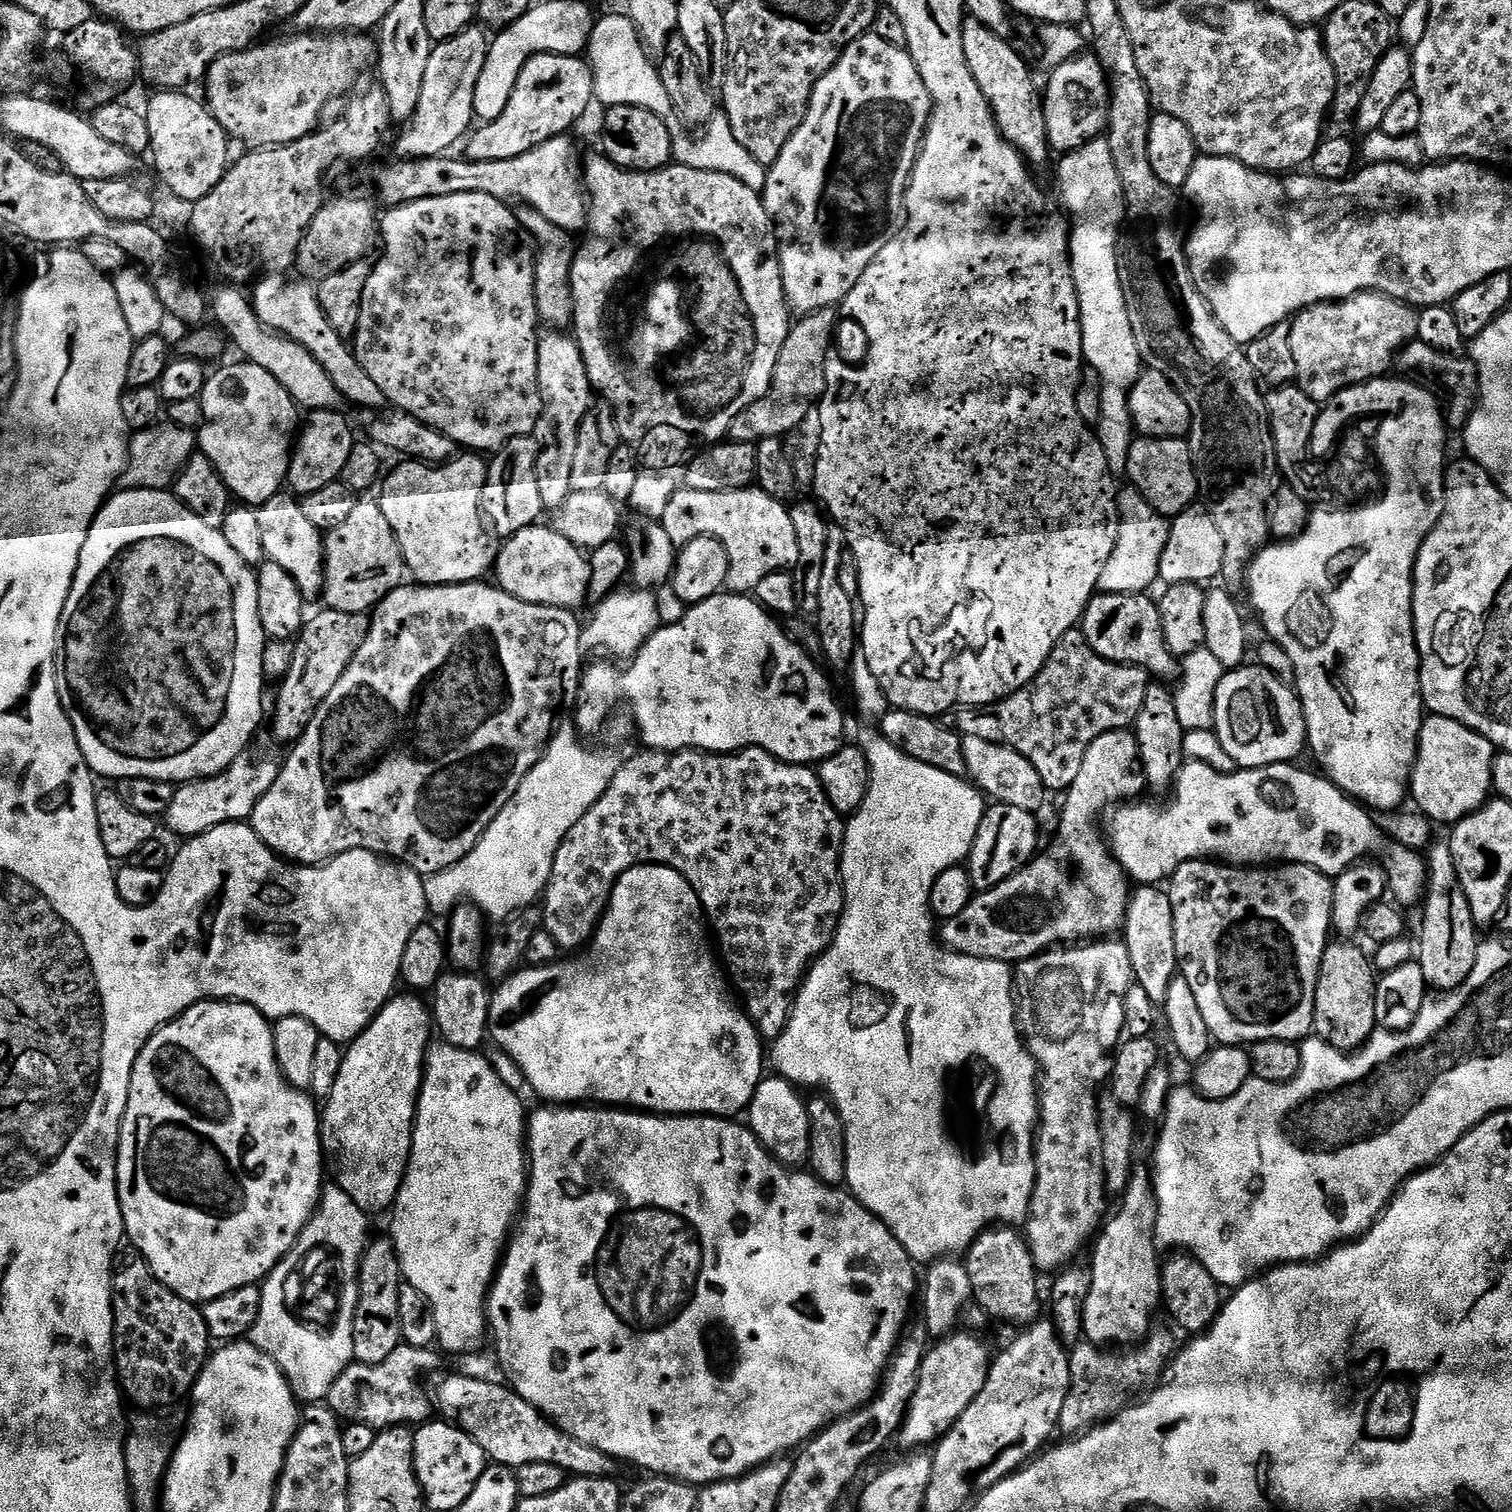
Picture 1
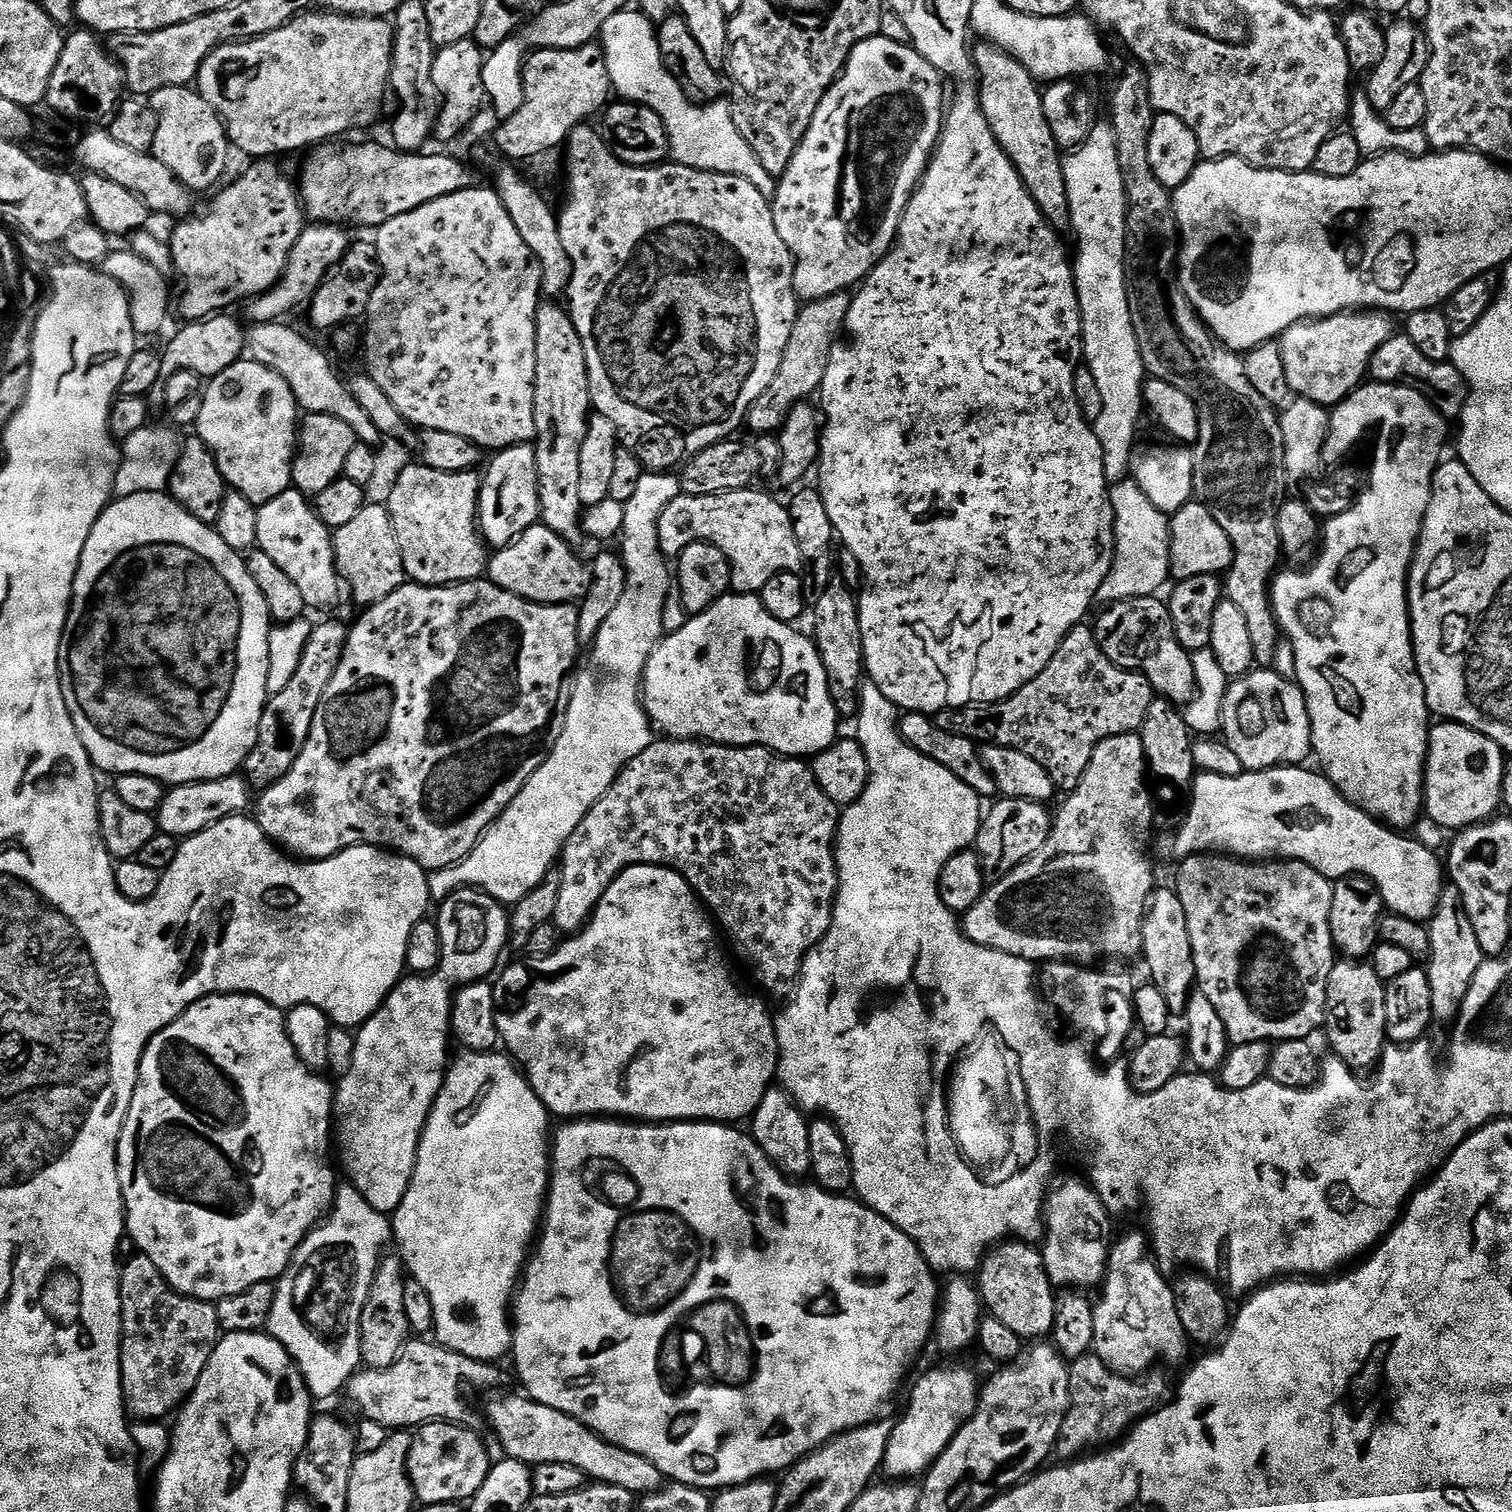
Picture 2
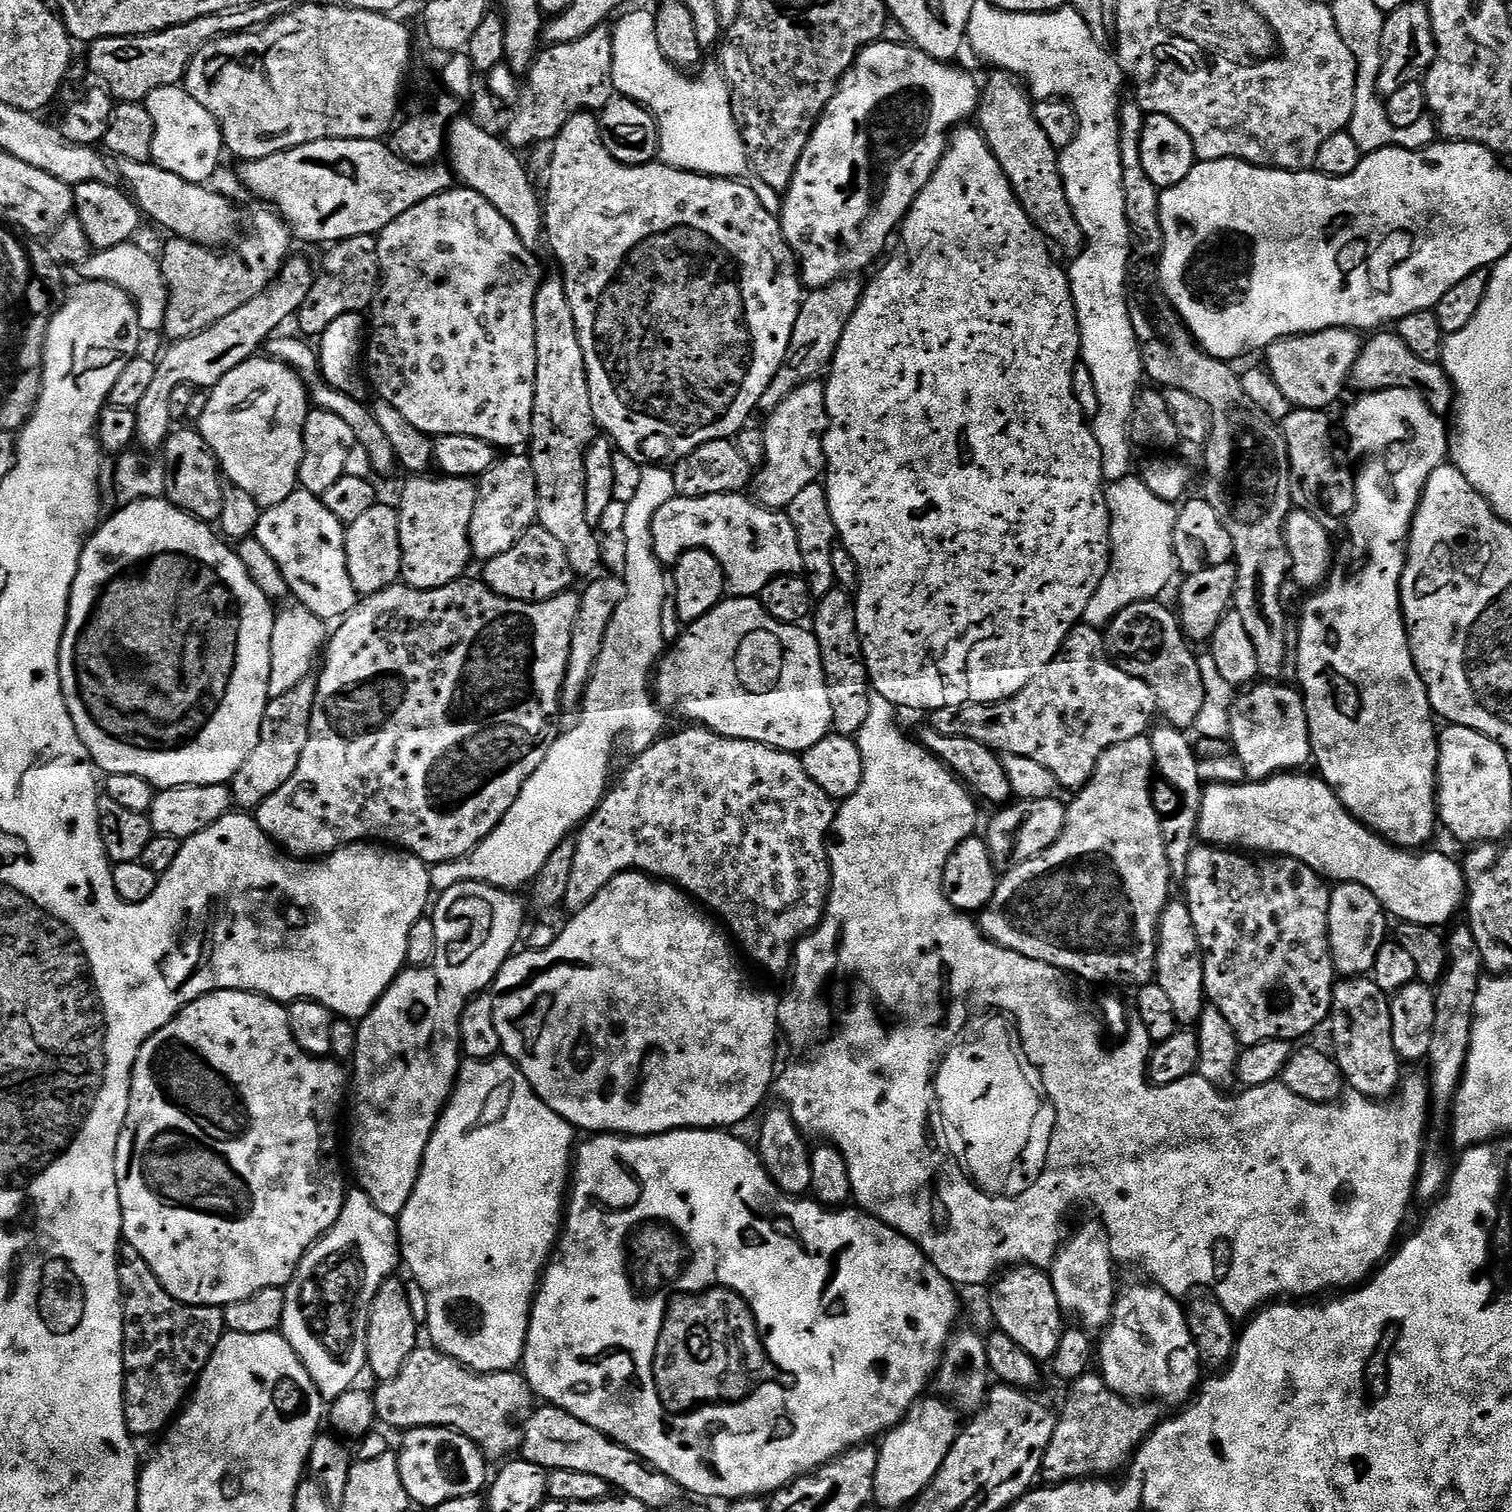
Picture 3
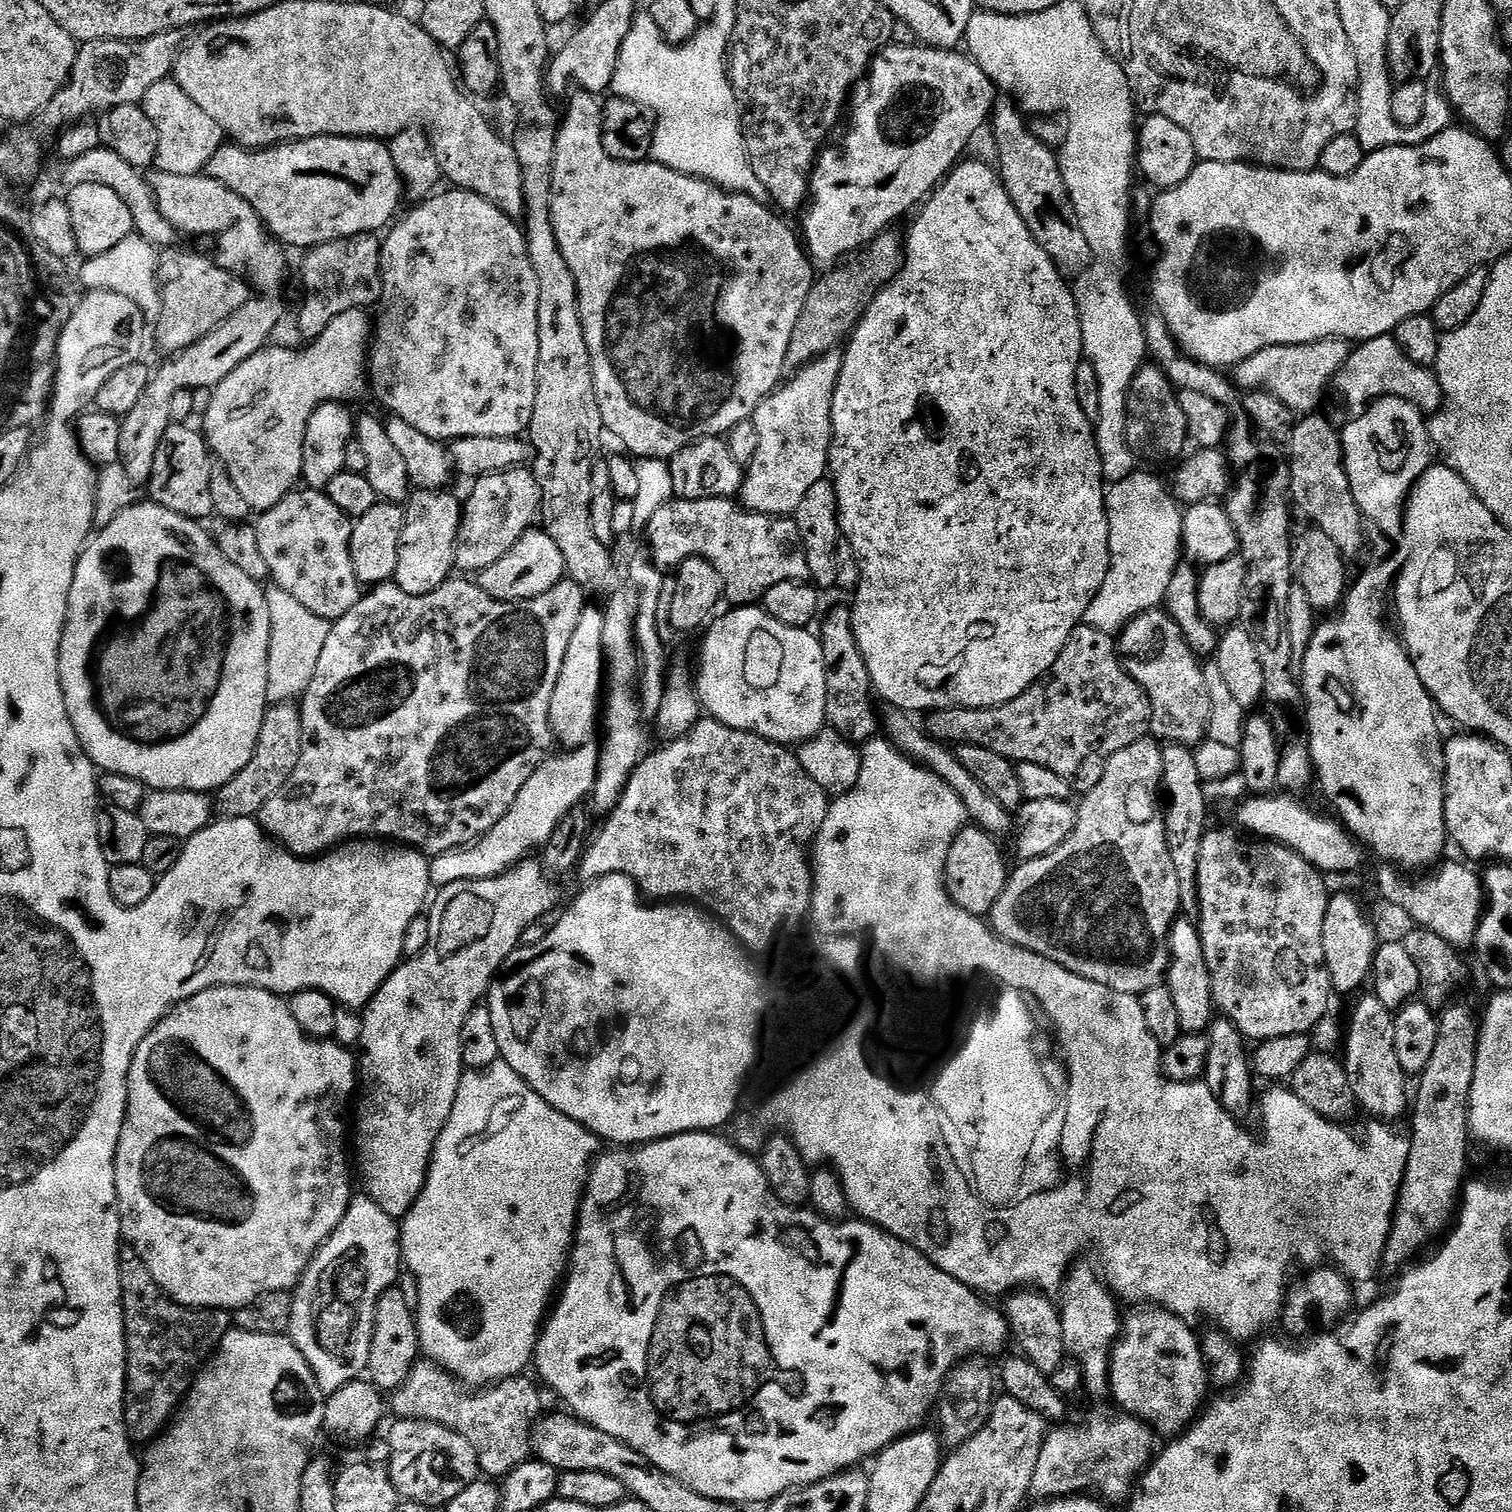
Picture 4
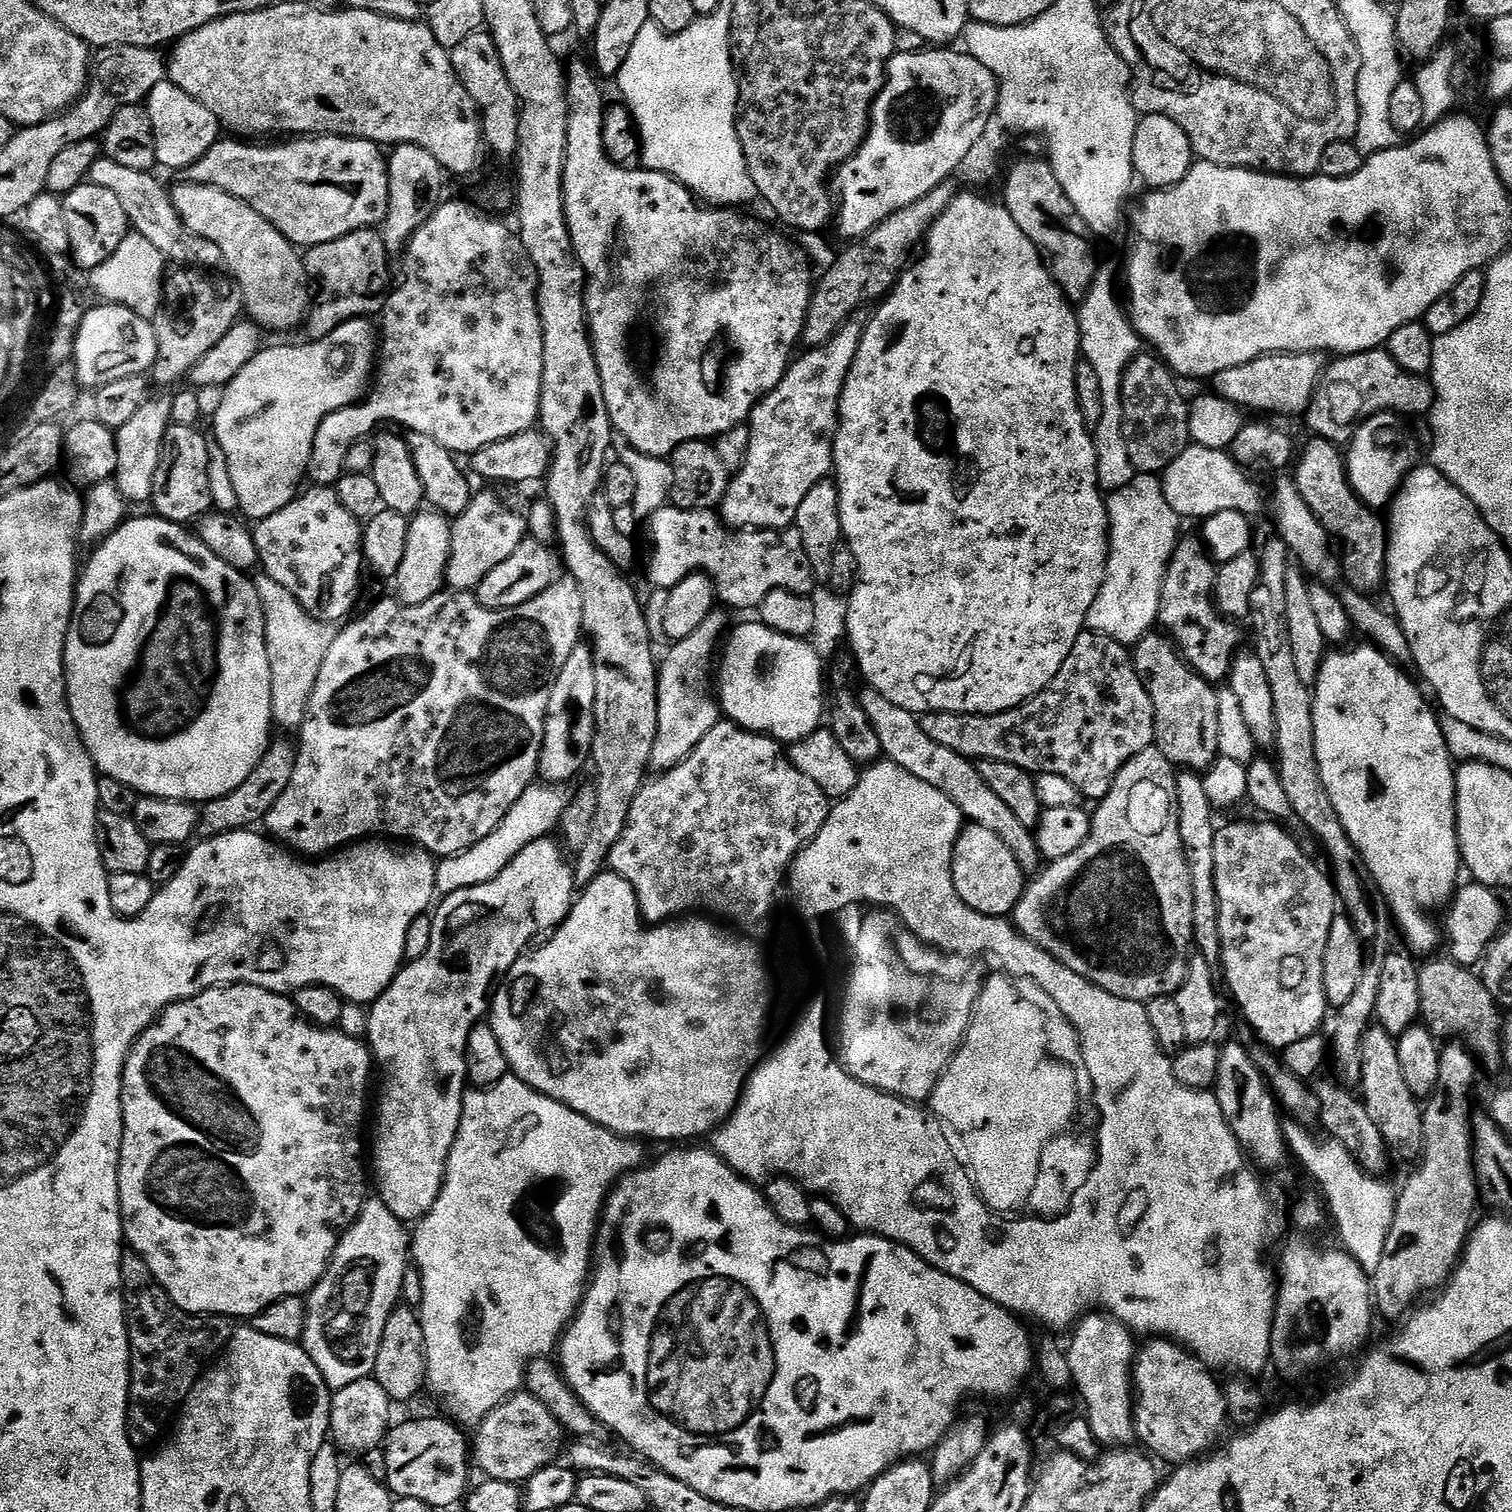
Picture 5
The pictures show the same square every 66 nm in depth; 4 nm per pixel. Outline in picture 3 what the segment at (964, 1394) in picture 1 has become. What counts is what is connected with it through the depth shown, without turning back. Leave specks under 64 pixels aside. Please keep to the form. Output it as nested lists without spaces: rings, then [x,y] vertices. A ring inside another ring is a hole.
[[[921,1398],[917,1400],[912,1409],[904,1415],[903,1420],[895,1428],[889,1428],[879,1441],[876,1453],[878,1466],[874,1478],[874,1486],[876,1487],[874,1500],[875,1503],[880,1503],[884,1508],[900,1508],[903,1504],[905,1507],[911,1505],[913,1500],[917,1500],[930,1486],[934,1474],[938,1474],[942,1462],[946,1462],[946,1454],[950,1454],[957,1436],[962,1431],[962,1420],[959,1420],[961,1417],[953,1405],[943,1398],[928,1399]]]

